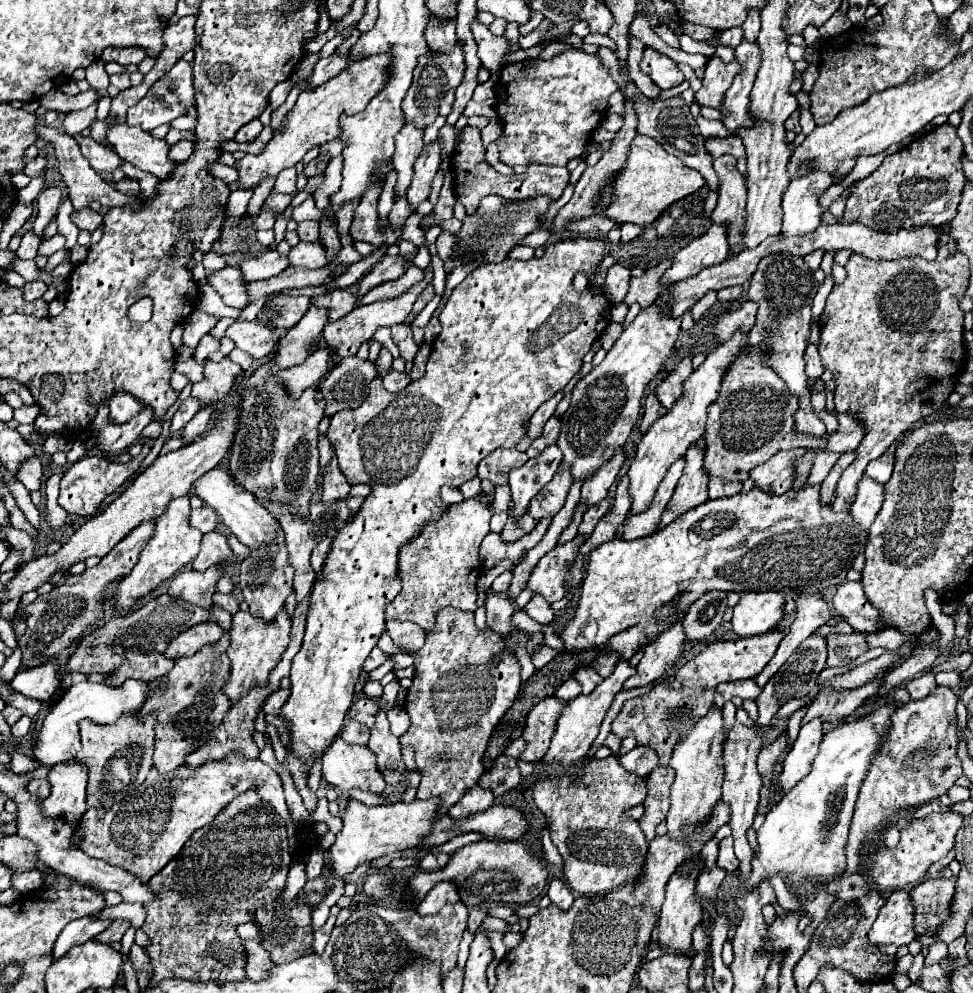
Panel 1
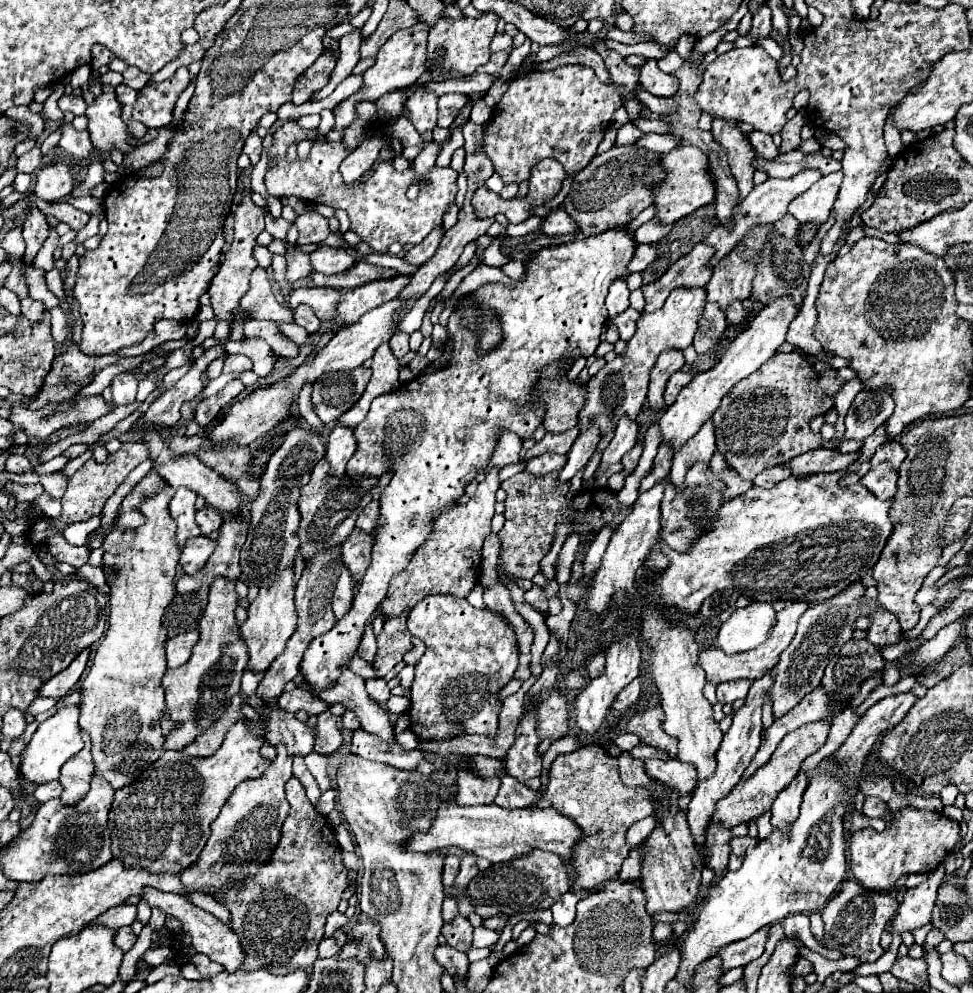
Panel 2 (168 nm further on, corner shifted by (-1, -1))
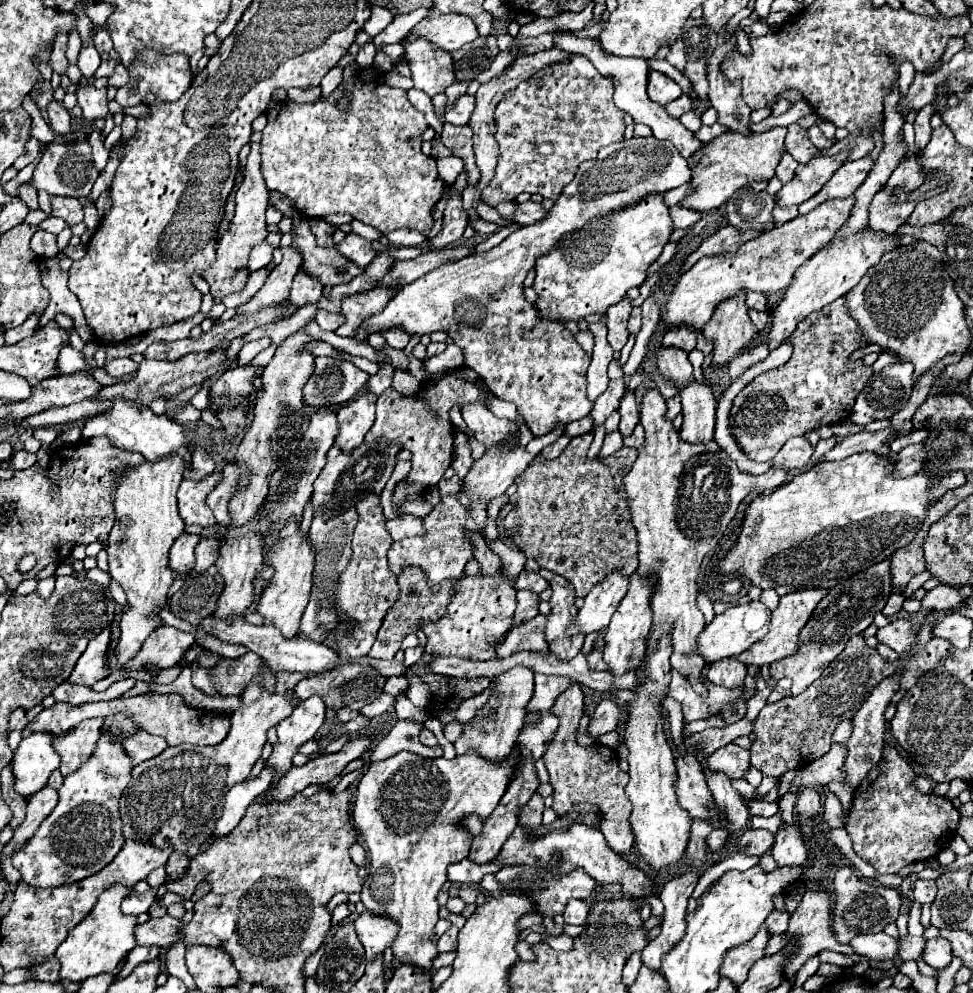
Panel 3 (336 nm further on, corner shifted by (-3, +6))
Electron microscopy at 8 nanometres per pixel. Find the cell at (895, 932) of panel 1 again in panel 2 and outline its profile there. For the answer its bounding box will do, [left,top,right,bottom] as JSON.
[893,865,945,933]

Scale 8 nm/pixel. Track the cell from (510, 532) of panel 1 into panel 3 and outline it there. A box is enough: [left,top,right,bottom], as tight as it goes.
[503,434,637,598]

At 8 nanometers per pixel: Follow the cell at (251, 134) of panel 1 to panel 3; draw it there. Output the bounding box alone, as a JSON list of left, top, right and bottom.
[203,142,269,298]

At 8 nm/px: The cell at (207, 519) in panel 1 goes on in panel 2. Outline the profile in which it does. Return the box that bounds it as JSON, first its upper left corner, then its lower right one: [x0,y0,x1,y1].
[195,505,223,535]

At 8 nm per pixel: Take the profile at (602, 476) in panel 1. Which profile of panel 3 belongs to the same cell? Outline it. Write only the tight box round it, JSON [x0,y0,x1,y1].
[619,392,639,436]

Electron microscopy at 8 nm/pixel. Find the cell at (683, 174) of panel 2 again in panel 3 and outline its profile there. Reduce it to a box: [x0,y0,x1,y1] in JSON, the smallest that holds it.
[679,127,787,212]

